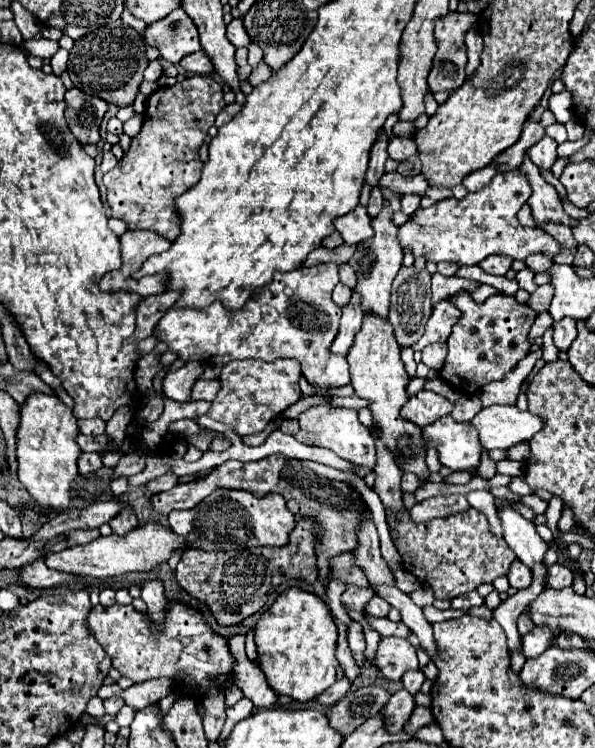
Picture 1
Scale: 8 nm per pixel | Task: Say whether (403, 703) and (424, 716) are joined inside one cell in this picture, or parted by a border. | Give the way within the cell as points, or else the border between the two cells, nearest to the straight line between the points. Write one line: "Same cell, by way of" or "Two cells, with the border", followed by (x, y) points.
Two cells, with the border (403, 730), (404, 726), (408, 723), (408, 720), (411, 718), (412, 712), (416, 709), (417, 705)

